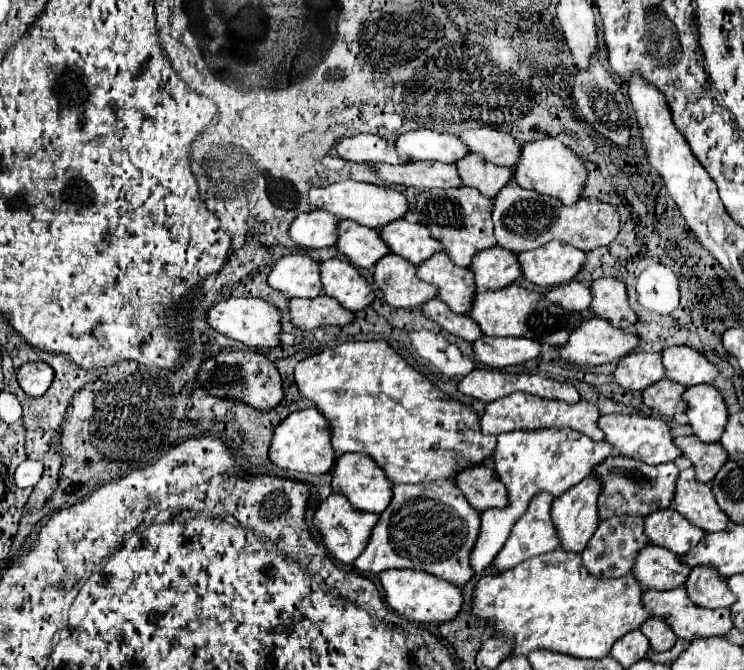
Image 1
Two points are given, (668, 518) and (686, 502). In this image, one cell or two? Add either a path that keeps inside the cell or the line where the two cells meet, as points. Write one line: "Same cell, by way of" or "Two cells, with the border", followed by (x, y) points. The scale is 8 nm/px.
Two cells, with the border (672, 507), (676, 511), (678, 511), (678, 513), (681, 513), (684, 517), (686, 517), (688, 521), (694, 523), (696, 527), (701, 527), (707, 534)

